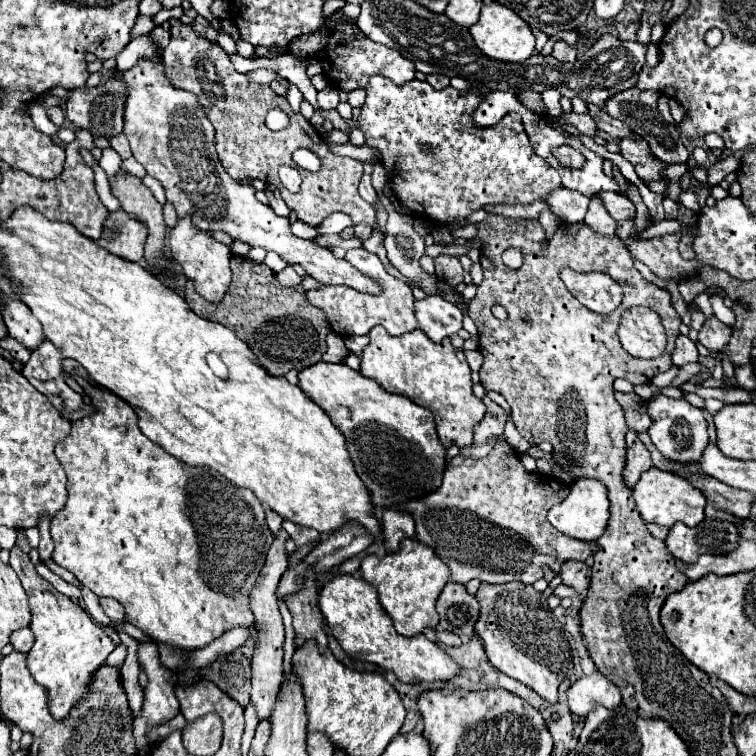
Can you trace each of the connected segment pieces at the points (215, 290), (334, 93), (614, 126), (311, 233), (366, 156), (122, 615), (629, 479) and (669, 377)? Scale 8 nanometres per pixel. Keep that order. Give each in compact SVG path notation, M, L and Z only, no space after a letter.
M184 216L176 222L176 226L170 230L170 250L174 260L182 266L184 274L194 282L196 292L200 292L200 296L204 296L210 302L222 300L224 292L228 290L228 284L232 280L232 272L230 272L230 258L232 252L226 244L220 244L218 240L214 240L210 236L210 232L204 232L200 228L196 228L190 220L190 216Z
M328 86L326 90L322 90L322 92L318 92L318 102L320 102L320 106L324 108L324 110L332 110L332 108L336 108L338 106L338 90L336 88L332 88L332 86Z
M590 106L588 114L596 120L598 128L608 132L610 136L616 136L616 138L636 138L636 134L628 128L628 124L624 124L622 120L616 120L612 118L608 112L604 112L602 108L596 108L596 106Z
M296 220L296 222L290 226L290 230L292 230L292 234L298 236L298 238L312 238L312 240L314 240L314 238L318 236L316 228L312 228L312 226L308 226L308 224L300 222L300 220Z
M350 142L342 146L335 145L332 143L327 143L327 145L333 153L340 156L347 156L361 162L364 161L373 162L381 157L380 153L376 149L368 146L367 144L364 144L363 146L360 147L354 146Z
M100 598L100 604L110 620L126 622L126 612L124 612L124 606L120 602L116 602L114 598Z
M630 430L626 434L626 466L624 466L624 474L622 474L624 484L628 484L628 488L634 488L640 474L644 474L650 468L652 468L650 452L638 440L638 434Z
M670 368L670 370L666 370L664 374L656 374L656 376L652 378L652 384L658 386L658 388L666 388L666 386L670 386L670 382L674 380L676 372L678 372L678 368Z

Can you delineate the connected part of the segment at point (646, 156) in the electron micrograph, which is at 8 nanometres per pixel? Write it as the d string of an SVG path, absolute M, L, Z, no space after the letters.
M622 140L622 156L634 164L636 174L644 180L660 180L660 172L668 166L660 160L656 160L648 148L648 144L644 144L642 140Z

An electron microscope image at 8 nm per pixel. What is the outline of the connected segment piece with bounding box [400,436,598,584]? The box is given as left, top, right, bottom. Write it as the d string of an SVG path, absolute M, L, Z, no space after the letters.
M500 436L498 442L494 444L494 448L490 450L490 454L484 456L484 458L466 458L466 456L462 456L462 454L454 456L454 458L448 462L448 466L446 466L444 480L442 480L442 488L436 490L436 492L432 492L432 494L428 494L428 496L424 496L424 498L420 498L420 500L410 500L408 504L402 504L400 510L412 514L414 524L416 524L416 540L426 542L426 544L444 560L444 564L446 564L446 566L450 568L450 572L452 572L452 580L454 580L454 582L466 584L466 582L470 582L472 578L478 578L480 582L488 582L488 584L504 584L504 582L512 582L512 580L520 580L520 582L524 582L524 584L534 584L538 578L544 576L542 566L550 566L550 568L558 574L558 572L560 572L560 566L562 566L564 562L568 562L568 560L582 560L582 562L584 562L588 556L594 556L594 554L598 552L598 544L596 544L596 542L584 542L584 540L568 538L568 536L560 534L556 528L552 528L552 524L548 524L548 520L546 520L546 512L548 512L554 504L560 504L560 502L568 496L568 490L570 490L570 488L568 488L564 482L560 482L560 480L556 480L556 478L552 478L552 476L548 478L548 476L538 474L538 472L534 472L534 474L526 472L526 468L522 466L518 454L508 446L506 438Z

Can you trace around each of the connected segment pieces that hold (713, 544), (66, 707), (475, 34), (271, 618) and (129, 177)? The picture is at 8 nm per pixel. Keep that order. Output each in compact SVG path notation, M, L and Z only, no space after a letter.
M704 518L696 528L688 528L682 522L676 522L664 544L668 552L686 564L696 562L702 554L728 554L738 546L736 528L724 520Z
M18 546L10 550L10 566L20 578L22 588L28 594L28 604L32 612L30 630L34 632L34 646L28 652L28 670L32 678L46 688L48 692L48 708L54 720L66 720L70 710L76 708L84 694L90 692L92 676L98 668L104 666L108 654L116 648L108 634L96 624L78 604L60 594L50 582L42 580L28 554L24 554Z
M496 2L482 6L480 20L474 26L470 26L470 34L476 42L476 46L492 60L524 62L528 56L534 54L534 34L528 28L528 24L524 24L524 20L520 20L520 16L516 12L512 12L510 8L504 8L502 4L496 4Z
M280 530L274 536L274 542L268 550L266 562L262 566L262 572L256 580L256 586L250 590L250 610L254 614L254 626L258 630L256 636L256 644L254 644L254 654L252 654L252 702L256 706L258 718L270 718L272 712L272 704L276 700L278 694L278 684L282 682L282 644L284 644L284 626L282 626L282 616L278 612L278 604L276 604L276 588L278 582L286 570L288 564L288 554L286 554L286 540L288 540L288 532Z
M118 172L114 180L110 180L112 194L120 202L122 210L128 214L138 216L148 226L146 238L146 260L162 258L164 238L166 238L166 224L162 218L162 206L156 202L154 194L142 184L142 180L134 174Z

